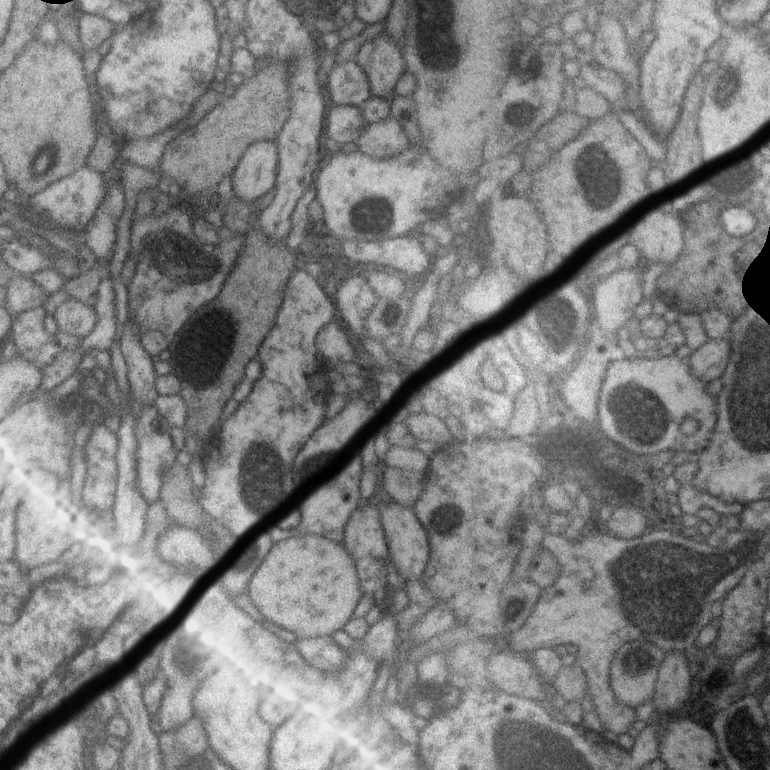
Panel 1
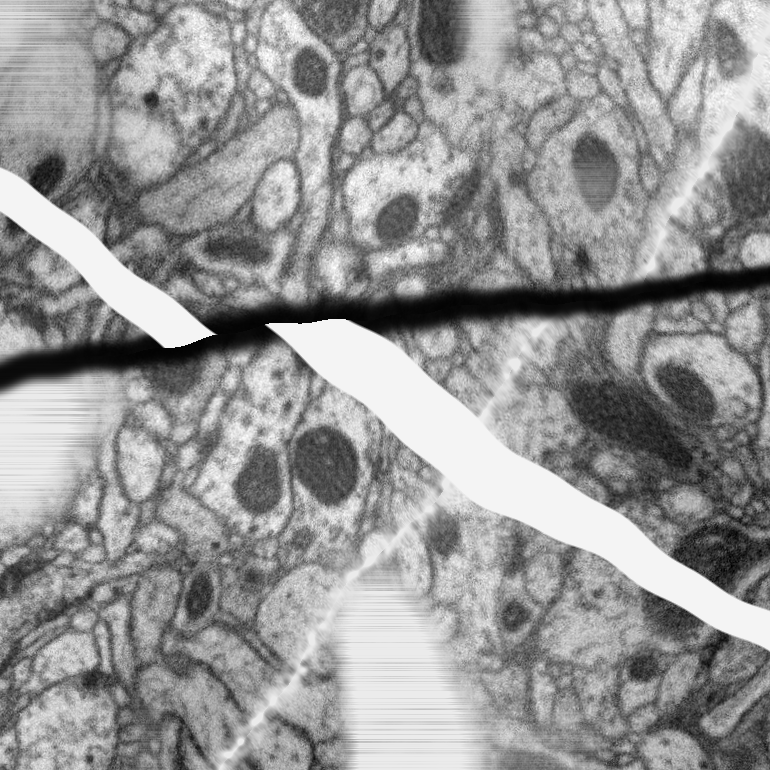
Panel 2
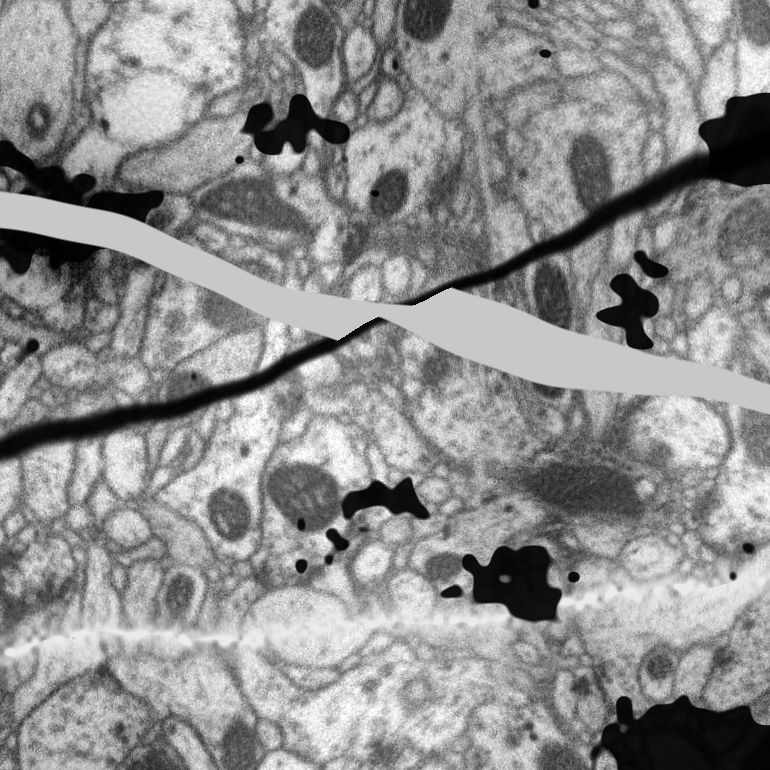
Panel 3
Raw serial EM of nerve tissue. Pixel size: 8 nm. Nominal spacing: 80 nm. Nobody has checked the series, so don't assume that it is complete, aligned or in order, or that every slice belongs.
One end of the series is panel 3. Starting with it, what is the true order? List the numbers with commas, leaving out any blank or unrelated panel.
3, 2, 1

